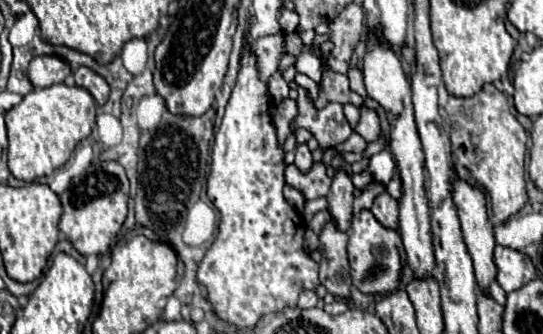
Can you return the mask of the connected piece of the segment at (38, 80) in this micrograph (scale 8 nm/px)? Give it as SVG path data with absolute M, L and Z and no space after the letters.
M54 55L34 57L28 67L28 79L34 87L50 87L62 83L70 73L70 65Z

